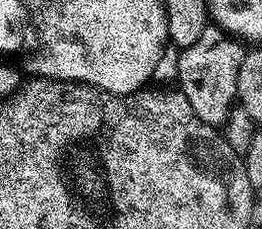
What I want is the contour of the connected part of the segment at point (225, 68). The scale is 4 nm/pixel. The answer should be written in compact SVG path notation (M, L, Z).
M210 23L198 43L190 43L190 47L179 50L180 58L176 61L176 77L180 92L190 99L190 107L198 114L198 119L207 125L223 126L228 112L236 101L238 87L238 71L242 67L242 59L246 52L241 38L221 29L219 25Z

